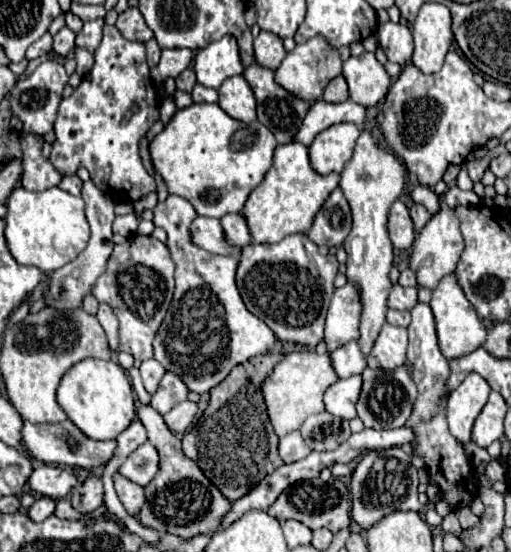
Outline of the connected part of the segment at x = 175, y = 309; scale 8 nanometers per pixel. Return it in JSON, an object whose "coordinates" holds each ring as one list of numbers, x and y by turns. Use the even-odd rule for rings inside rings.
{"coordinates":[[169,196,153,210,155,226,167,232,167,248,175,262,175,296,171,308,155,336,155,360,171,372,177,372,189,390,205,394,215,388,241,362,265,354,277,342,271,328,253,316,237,290,235,270,239,258,215,256,191,242,191,222,197,218,195,208,181,196]]}

